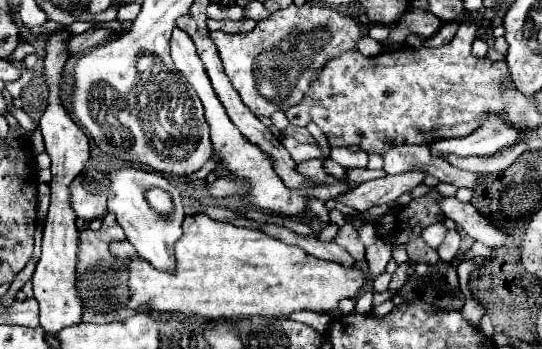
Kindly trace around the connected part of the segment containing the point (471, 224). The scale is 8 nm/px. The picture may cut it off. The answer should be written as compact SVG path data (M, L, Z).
M445 197L439 201L443 215L447 219L453 219L459 229L473 237L475 241L481 241L487 247L503 247L507 243L507 233L493 225L487 217L483 217L471 203L461 203L455 197Z

